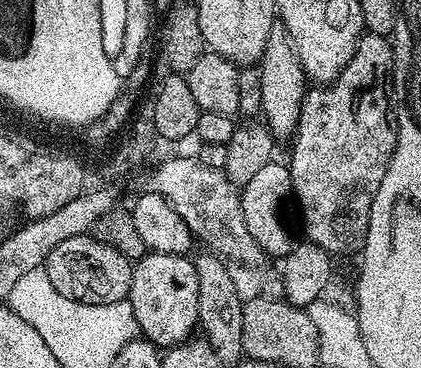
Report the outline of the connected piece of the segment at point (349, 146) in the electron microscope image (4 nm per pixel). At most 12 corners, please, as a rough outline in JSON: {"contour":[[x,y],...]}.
{"contour":[[363,32],[307,88],[290,149],[305,240],[361,254],[394,154],[394,47]]}

